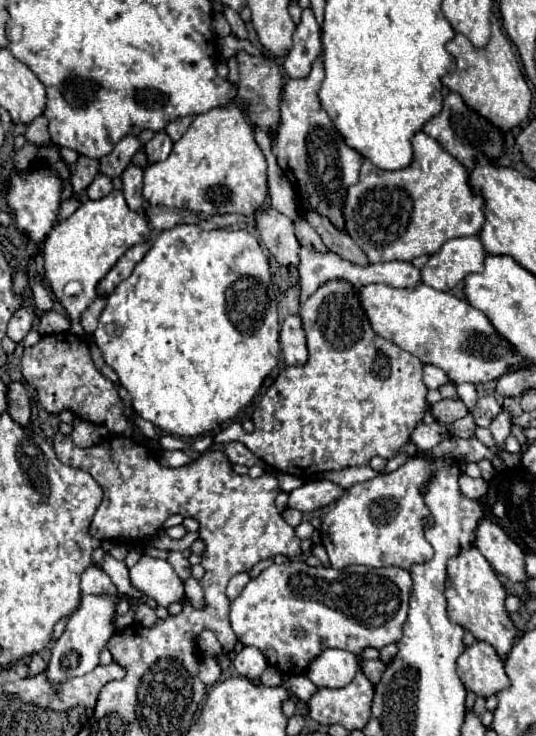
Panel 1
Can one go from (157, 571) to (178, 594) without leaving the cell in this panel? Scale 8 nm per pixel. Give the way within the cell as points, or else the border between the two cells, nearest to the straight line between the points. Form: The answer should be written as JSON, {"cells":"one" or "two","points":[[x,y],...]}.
{"cells":"one","points":[[157,586]]}

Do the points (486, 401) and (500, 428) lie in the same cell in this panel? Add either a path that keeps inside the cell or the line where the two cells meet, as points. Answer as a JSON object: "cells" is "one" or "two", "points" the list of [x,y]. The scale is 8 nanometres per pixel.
{"cells":"two","points":[[489,428],[492,422],[494,421],[494,418],[498,416],[498,414],[500,414],[500,412],[503,409]]}

